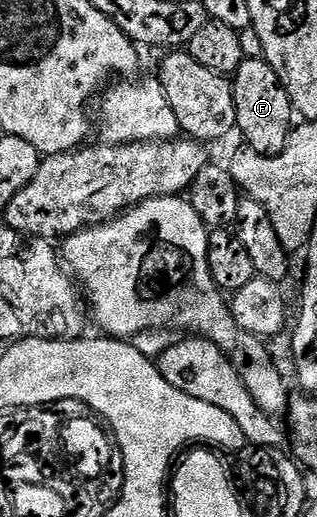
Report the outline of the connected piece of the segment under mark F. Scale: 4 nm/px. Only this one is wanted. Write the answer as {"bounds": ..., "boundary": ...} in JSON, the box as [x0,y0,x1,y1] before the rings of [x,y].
{"bounds":[233,58,295,155],"boundary":[[[263,58],[246,59],[233,78],[233,100],[236,106],[236,129],[241,130],[244,143],[260,155],[278,155],[286,146],[295,116],[290,98],[278,74]]]}

